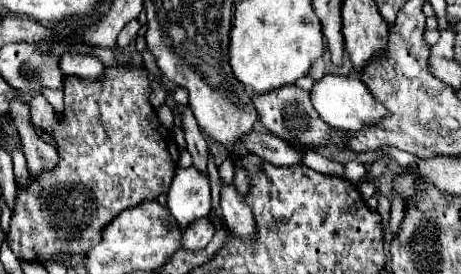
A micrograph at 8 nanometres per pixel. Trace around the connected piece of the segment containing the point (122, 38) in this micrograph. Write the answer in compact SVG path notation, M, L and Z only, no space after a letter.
M138 20L128 22L120 32L120 36L118 36L118 42L116 42L118 48L124 48L124 46L127 46L134 36L138 34L138 30L140 30L140 22L138 22Z

